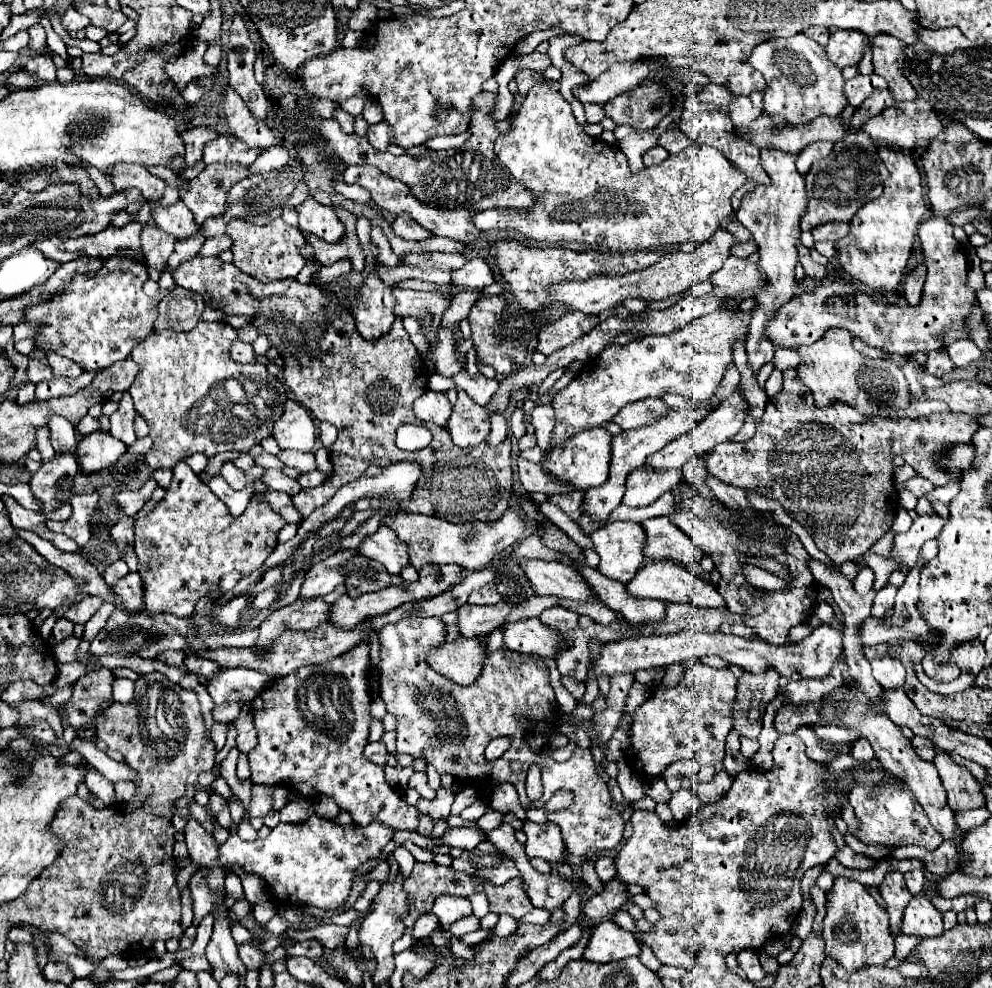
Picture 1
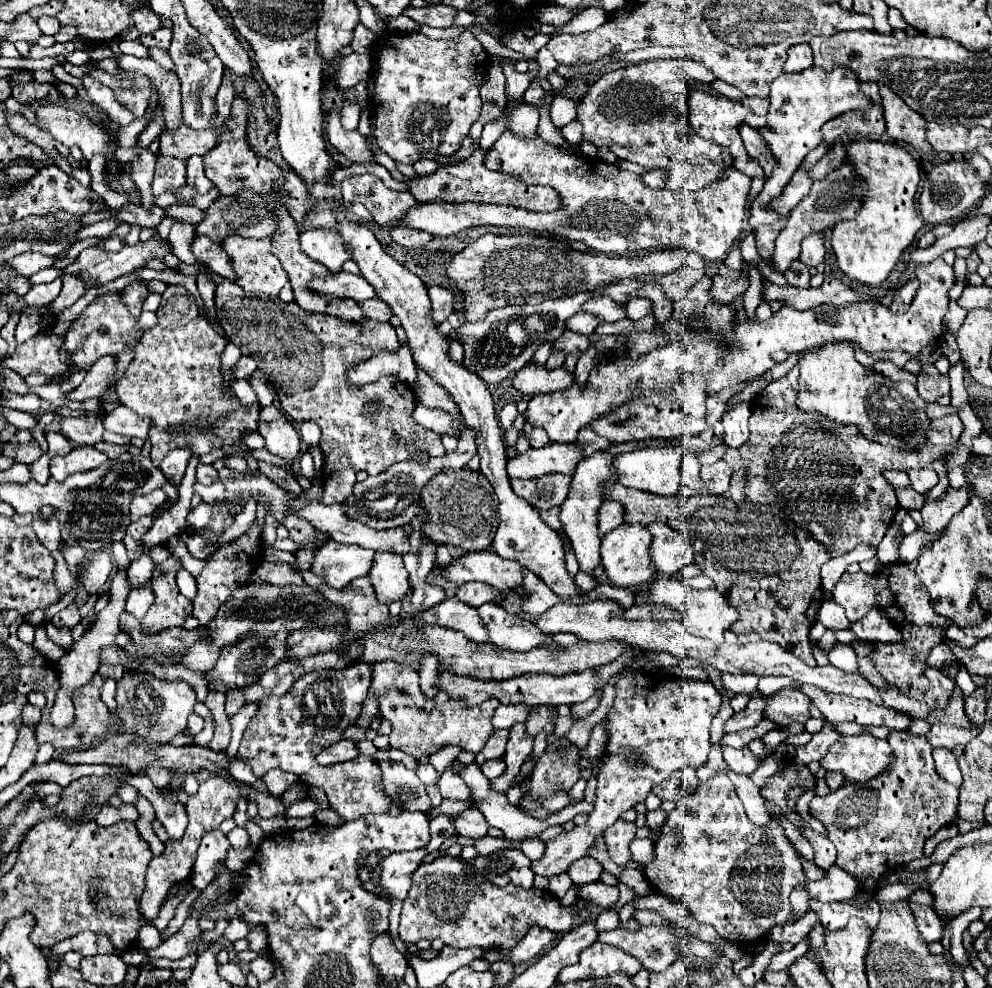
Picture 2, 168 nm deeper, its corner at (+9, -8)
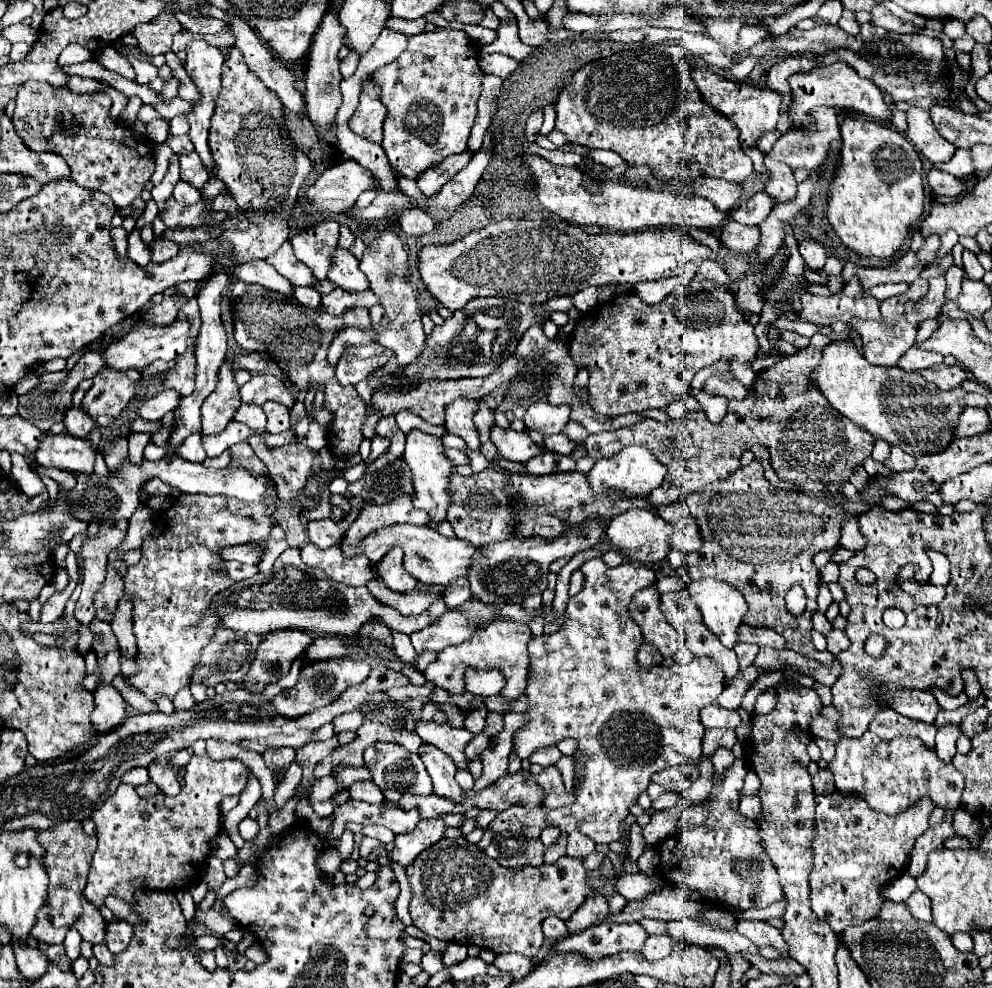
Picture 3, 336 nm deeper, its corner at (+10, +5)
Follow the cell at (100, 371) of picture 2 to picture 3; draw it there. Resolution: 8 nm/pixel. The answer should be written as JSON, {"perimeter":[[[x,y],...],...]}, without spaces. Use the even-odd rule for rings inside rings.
{"perimeter":[[[178,321],[174,325],[166,325],[166,327],[136,327],[130,333],[126,333],[124,337],[116,339],[114,343],[110,343],[104,351],[102,351],[102,359],[104,359],[104,367],[110,367],[114,371],[128,371],[128,369],[136,369],[138,373],[142,373],[148,365],[152,365],[158,359],[164,361],[172,361],[178,355],[182,355],[186,351],[186,345],[190,341],[188,335],[188,323],[186,321]]]}

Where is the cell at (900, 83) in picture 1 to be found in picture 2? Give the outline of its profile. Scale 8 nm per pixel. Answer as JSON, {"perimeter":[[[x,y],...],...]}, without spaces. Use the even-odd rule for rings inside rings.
{"perimeter":[[[879,86],[879,92],[883,96],[883,110],[885,110],[883,116],[887,122],[887,136],[893,142],[911,144],[915,150],[933,156],[935,150],[927,142],[925,118],[919,112],[911,110],[897,94],[887,90],[887,86]]]}

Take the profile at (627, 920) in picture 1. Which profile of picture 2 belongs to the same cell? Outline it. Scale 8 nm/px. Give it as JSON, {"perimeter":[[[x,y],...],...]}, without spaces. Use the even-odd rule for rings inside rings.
{"perimeter":[[[609,908],[609,910],[603,910],[603,912],[599,914],[599,918],[595,920],[595,924],[597,924],[597,930],[599,930],[599,932],[615,930],[615,928],[619,926],[619,916],[617,916],[617,912],[615,912],[613,908]]]}

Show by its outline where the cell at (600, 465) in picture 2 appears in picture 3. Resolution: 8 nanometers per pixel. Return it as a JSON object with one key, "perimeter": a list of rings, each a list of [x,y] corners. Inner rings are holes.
{"perimeter":[[[600,557],[584,561],[580,571],[584,573],[584,587],[578,595],[570,597],[562,629],[552,635],[534,635],[528,643],[532,661],[532,677],[526,687],[528,723],[514,731],[513,746],[519,758],[523,759],[529,758],[540,747],[555,745],[565,738],[574,738],[578,741],[578,749],[586,751],[586,775],[582,779],[580,793],[576,791],[576,801],[572,805],[554,811],[546,809],[544,805],[532,811],[520,805],[510,807],[508,811],[498,813],[498,817],[490,823],[490,829],[494,833],[510,829],[530,839],[540,839],[540,833],[546,827],[554,825],[566,835],[580,831],[588,837],[600,837],[600,843],[620,841],[622,821],[628,815],[628,807],[638,801],[640,793],[646,791],[652,773],[670,765],[698,763],[702,755],[704,725],[700,721],[700,711],[706,705],[718,703],[724,673],[708,657],[694,657],[688,665],[652,665],[642,673],[636,659],[642,633],[628,615],[628,603],[632,601],[634,593],[654,585],[656,575],[648,567],[632,561],[610,569]]]}

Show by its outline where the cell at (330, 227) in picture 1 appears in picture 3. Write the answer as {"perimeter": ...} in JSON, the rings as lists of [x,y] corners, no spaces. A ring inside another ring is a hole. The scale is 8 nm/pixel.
{"perimeter":[[[336,245],[330,257],[328,279],[346,291],[362,291],[368,289],[368,279],[358,267],[358,259],[350,253],[350,249],[342,249]]]}

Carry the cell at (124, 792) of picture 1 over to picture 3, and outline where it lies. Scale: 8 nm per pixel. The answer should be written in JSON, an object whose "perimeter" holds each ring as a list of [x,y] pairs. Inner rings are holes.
{"perimeter":[[[138,767],[138,769],[132,769],[128,771],[124,777],[122,777],[122,783],[130,783],[134,787],[140,787],[140,785],[146,785],[148,783],[148,771]]]}

